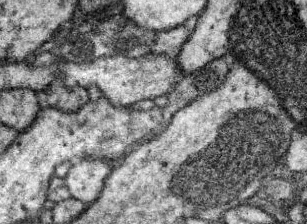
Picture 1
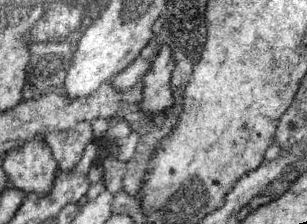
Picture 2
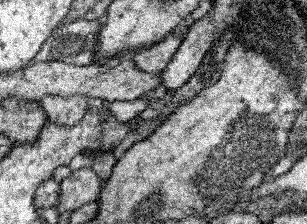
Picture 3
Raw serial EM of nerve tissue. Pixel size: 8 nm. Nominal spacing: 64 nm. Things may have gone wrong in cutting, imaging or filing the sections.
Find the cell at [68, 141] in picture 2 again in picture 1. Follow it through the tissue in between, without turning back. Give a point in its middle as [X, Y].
[67, 101]

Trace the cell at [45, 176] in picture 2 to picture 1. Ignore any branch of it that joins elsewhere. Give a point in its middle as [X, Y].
[17, 109]

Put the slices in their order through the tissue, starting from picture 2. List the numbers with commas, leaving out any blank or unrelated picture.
2, 3, 1

